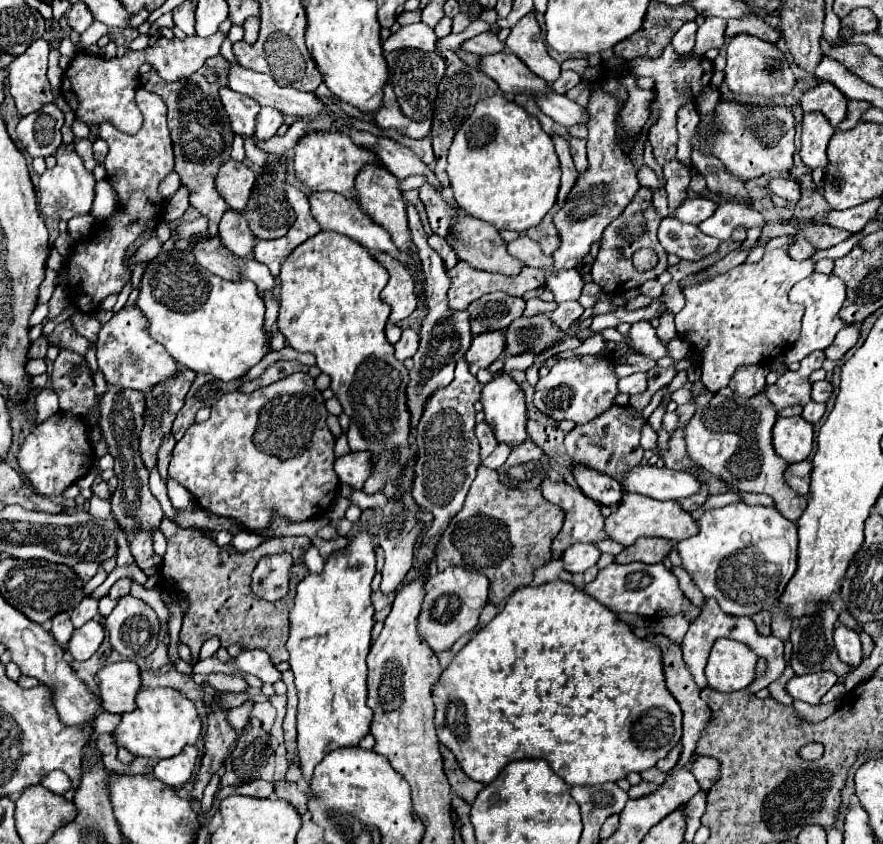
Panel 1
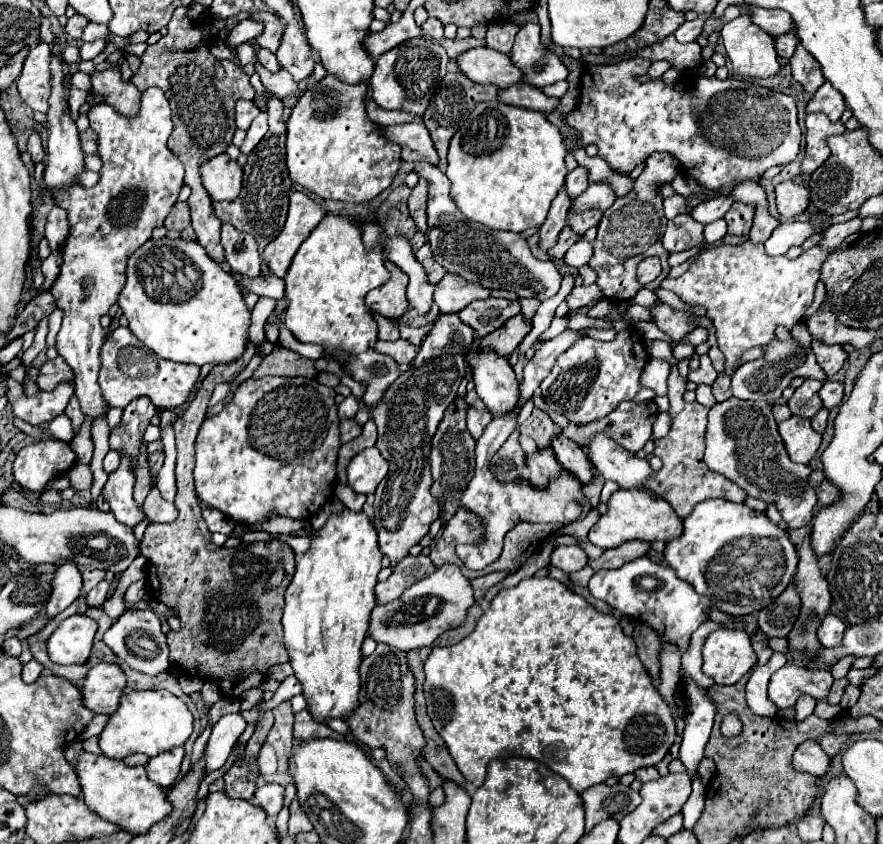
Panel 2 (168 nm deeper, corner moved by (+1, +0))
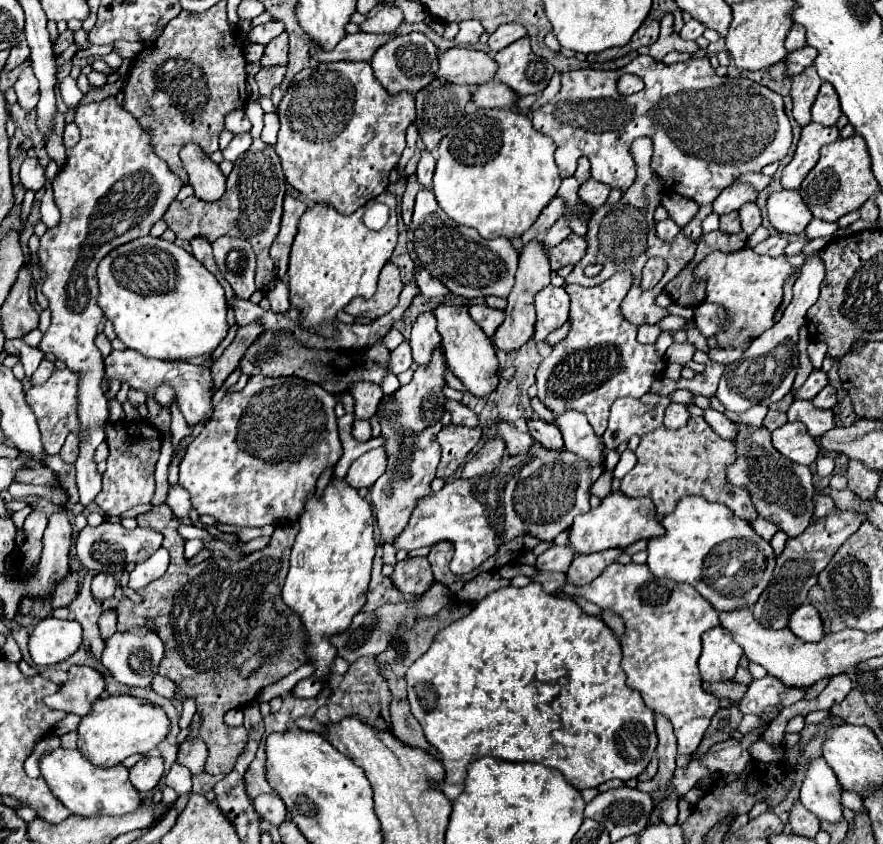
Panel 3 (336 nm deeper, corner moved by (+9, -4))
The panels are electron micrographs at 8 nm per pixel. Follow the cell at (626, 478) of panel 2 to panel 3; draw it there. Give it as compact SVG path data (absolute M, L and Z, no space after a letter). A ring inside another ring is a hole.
M568 410L568 414L558 416L554 422L562 436L566 438L564 448L570 450L572 454L580 456L588 464L604 464L604 448L602 448L602 438L594 434L592 426L580 412Z

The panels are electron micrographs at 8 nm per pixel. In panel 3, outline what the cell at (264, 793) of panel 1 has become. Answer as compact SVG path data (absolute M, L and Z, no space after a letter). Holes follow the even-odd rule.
M260 794L254 800L254 808L262 820L266 820L274 826L280 826L280 822L286 816L286 806L278 794Z

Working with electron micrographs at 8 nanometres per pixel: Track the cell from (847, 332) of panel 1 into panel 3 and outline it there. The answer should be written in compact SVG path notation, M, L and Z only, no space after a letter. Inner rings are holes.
M814 368L812 374L808 376L808 380L804 382L804 386L796 392L796 398L812 400L826 384L828 384L828 374L822 368Z

